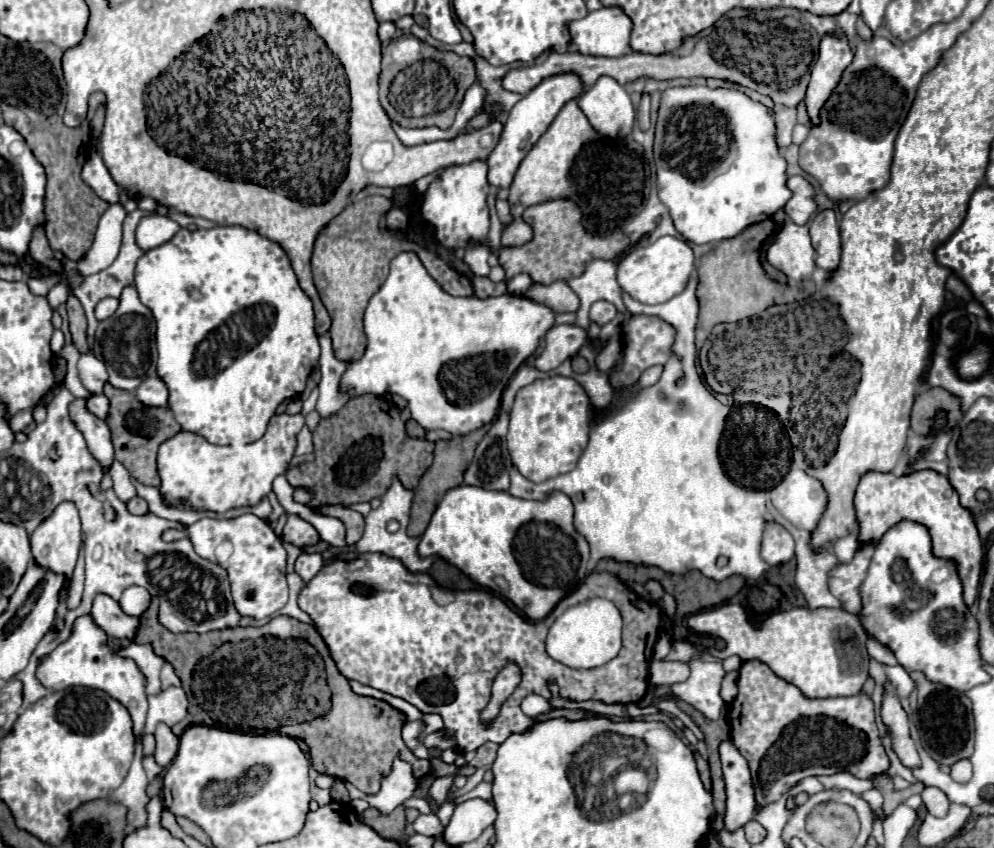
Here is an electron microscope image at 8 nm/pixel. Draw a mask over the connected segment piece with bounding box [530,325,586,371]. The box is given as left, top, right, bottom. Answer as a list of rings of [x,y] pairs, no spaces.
[[[554,325],[546,333],[544,351],[532,359],[532,367],[538,371],[552,371],[566,359],[578,353],[586,341],[586,331],[574,325]]]

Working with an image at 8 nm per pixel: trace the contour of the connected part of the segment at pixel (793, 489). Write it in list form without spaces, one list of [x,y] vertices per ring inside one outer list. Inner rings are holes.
[[[791,469],[788,474],[782,479],[780,485],[776,485],[770,491],[770,499],[772,505],[798,529],[806,529],[812,531],[820,519],[820,515],[824,513],[824,505],[826,505],[826,493],[824,487],[820,485],[820,481],[816,481],[814,477],[806,475],[800,469]]]

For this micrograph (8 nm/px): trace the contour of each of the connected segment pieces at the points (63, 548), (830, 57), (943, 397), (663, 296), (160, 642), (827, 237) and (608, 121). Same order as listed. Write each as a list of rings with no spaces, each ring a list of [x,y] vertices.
[[[72,503],[58,505],[58,509],[52,513],[52,517],[48,517],[48,521],[42,521],[38,525],[38,529],[32,533],[30,545],[32,545],[32,555],[34,555],[36,565],[46,567],[52,573],[64,575],[66,583],[60,591],[60,603],[64,603],[68,599],[68,583],[72,579],[76,561],[78,561],[78,553],[80,553],[80,545],[82,545],[82,529],[80,529],[78,509]]]
[[[824,37],[820,41],[820,55],[812,69],[808,93],[806,93],[806,107],[812,125],[820,125],[820,109],[834,93],[836,85],[842,79],[844,69],[852,63],[854,53],[846,39],[838,37]]]
[[[930,387],[928,391],[922,391],[916,395],[910,415],[910,427],[918,435],[930,435],[930,427],[934,423],[934,415],[938,409],[948,411],[948,421],[954,425],[962,413],[960,413],[960,401],[950,395],[948,391],[940,387]]]
[[[660,237],[656,243],[648,247],[638,247],[628,251],[618,261],[618,285],[626,291],[632,299],[648,305],[664,303],[680,293],[694,271],[694,253],[684,239],[678,237]]]
[[[156,597],[152,599],[150,607],[140,615],[140,627],[138,627],[138,633],[136,633],[136,643],[142,643],[142,641],[150,641],[156,649],[158,655],[166,657],[166,661],[172,661],[174,665],[174,671],[176,675],[184,681],[184,683],[190,683],[192,675],[190,671],[194,671],[192,665],[196,665],[200,659],[212,655],[220,645],[224,643],[240,643],[246,639],[246,627],[234,627],[234,629],[224,629],[224,631],[212,631],[212,633],[204,633],[204,635],[198,635],[198,633],[170,633],[168,629],[164,629],[158,619],[156,619],[156,609],[158,609],[158,601]]]
[[[826,209],[816,213],[814,221],[810,223],[810,237],[816,249],[816,267],[824,273],[834,273],[840,265],[840,227],[834,209]]]
[[[600,77],[592,89],[578,99],[590,125],[604,137],[626,139],[632,133],[636,111],[630,95],[612,77]]]

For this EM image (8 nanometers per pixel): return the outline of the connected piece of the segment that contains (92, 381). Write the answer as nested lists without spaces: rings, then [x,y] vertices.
[[[82,353],[78,361],[78,371],[80,371],[82,385],[92,395],[104,393],[104,385],[108,383],[108,371],[100,359],[96,359],[92,353]]]

